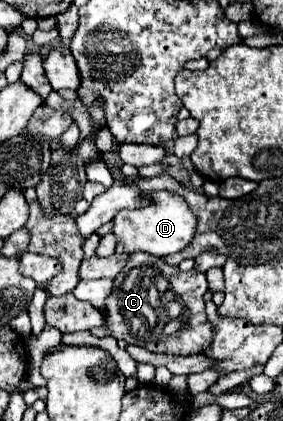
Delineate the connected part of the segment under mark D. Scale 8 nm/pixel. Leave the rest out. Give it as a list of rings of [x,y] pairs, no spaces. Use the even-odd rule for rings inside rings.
[[[154,190],[154,198],[150,198],[148,206],[136,210],[122,210],[114,218],[114,230],[118,238],[116,252],[148,252],[154,256],[168,256],[184,250],[196,232],[196,216],[188,210],[188,204],[180,194],[172,194],[168,190]]]

